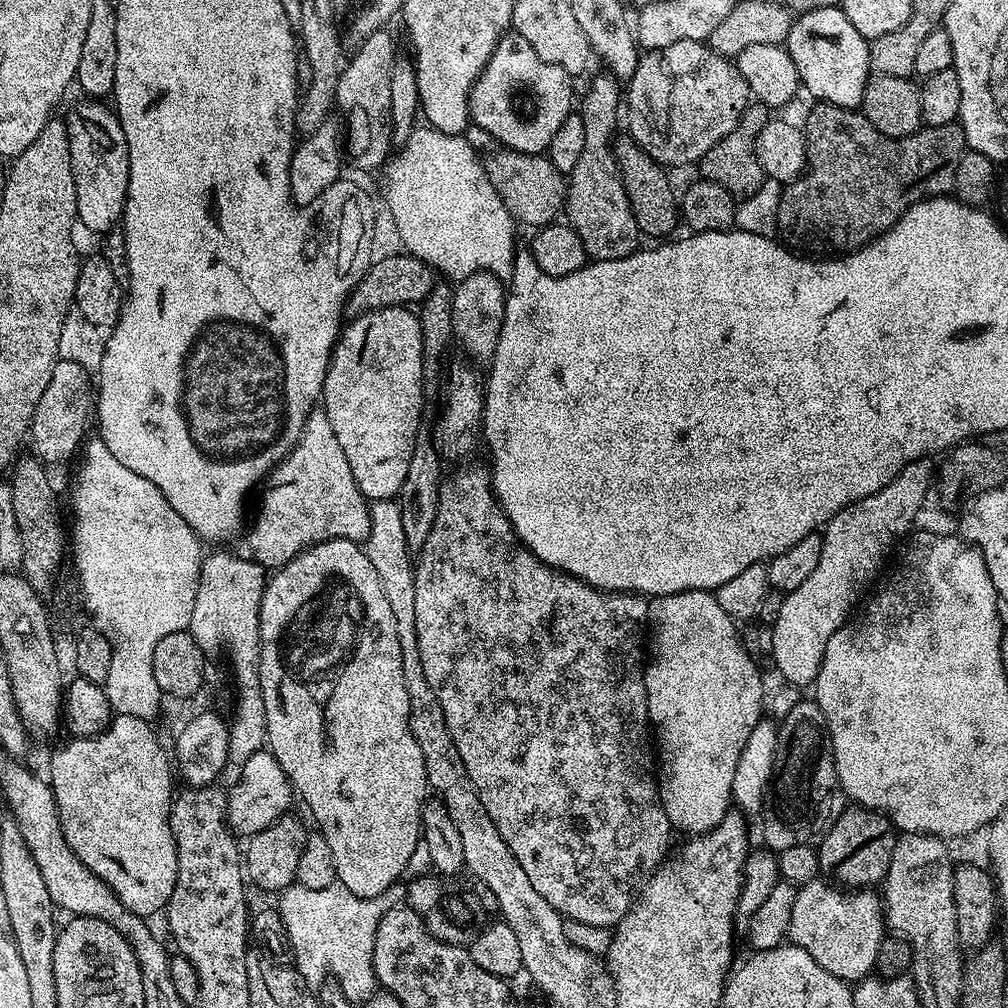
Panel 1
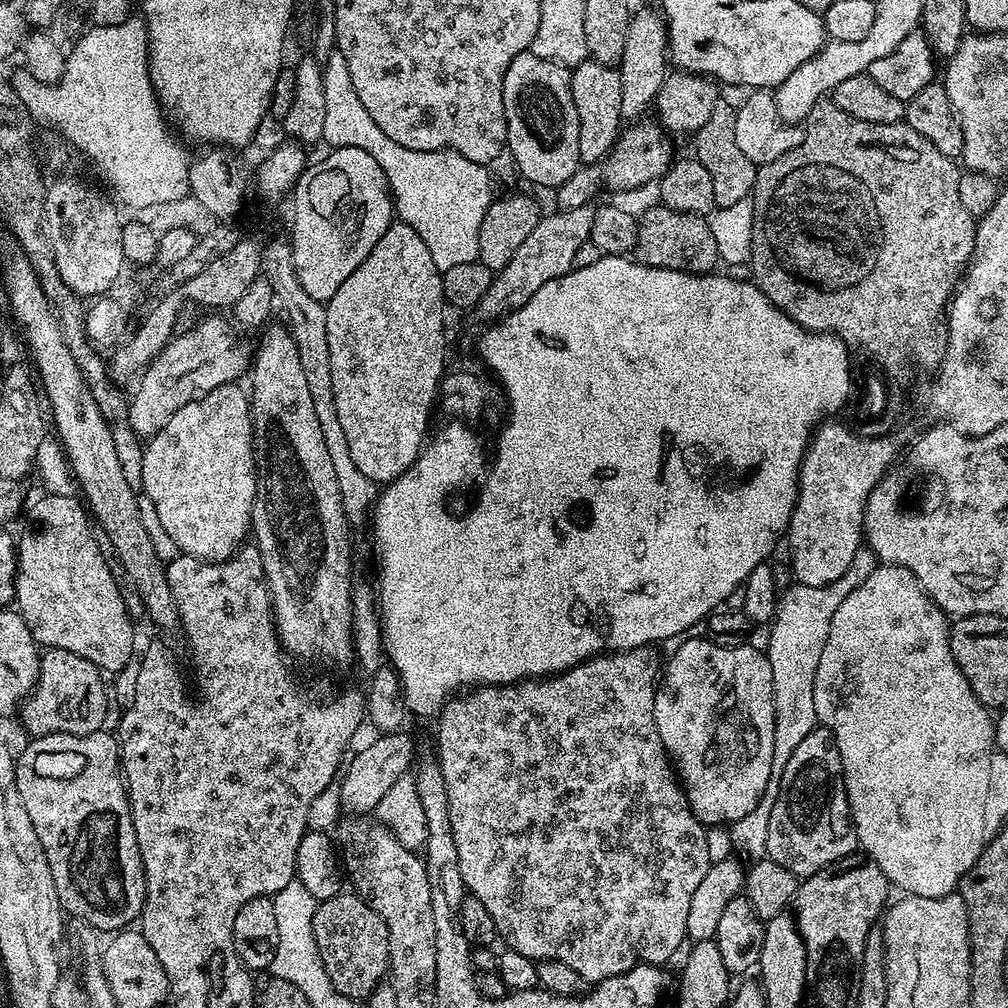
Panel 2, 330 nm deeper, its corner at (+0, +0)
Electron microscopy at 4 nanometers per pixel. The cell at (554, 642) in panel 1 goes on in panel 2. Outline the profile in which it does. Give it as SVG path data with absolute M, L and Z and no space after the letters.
M652 646L631 648L625 652L593 656L554 676L522 680L518 684L480 686L450 699L438 716L440 725L436 728L435 751L446 782L450 830L454 834L454 846L458 848L458 870L462 872L465 889L486 906L494 920L497 937L501 941L504 939L511 951L526 954L526 958L537 962L566 962L570 970L578 970L578 974L592 986L606 978L614 978L636 964L664 966L669 963L667 960L679 950L680 943L685 943L690 901L694 899L694 890L702 886L710 863L705 825L688 805L688 797L654 722L654 698L658 687L656 651Z

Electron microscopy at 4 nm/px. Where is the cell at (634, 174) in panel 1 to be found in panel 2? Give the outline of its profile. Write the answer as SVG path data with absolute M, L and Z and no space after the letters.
M663 206L655 207L639 213L636 221L634 259L640 264L655 268L697 274L711 273L715 269L712 267L715 264L719 265L721 259L709 221L702 216L682 214L678 210L670 210Z

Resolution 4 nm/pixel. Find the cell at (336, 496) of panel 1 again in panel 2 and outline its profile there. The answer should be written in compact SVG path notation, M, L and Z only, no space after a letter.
M239 383L223 384L212 392L205 392L199 398L192 400L186 406L182 406L158 430L156 436L147 441L144 457L142 458L142 489L143 495L152 503L154 510L158 514L158 522L162 522L162 530L170 534L170 538L175 542L177 549L185 556L193 556L195 560L228 560L236 553L236 549L241 547L249 539L252 527L252 507L256 497L256 455L252 449L252 406L250 396L247 391L240 389Z

